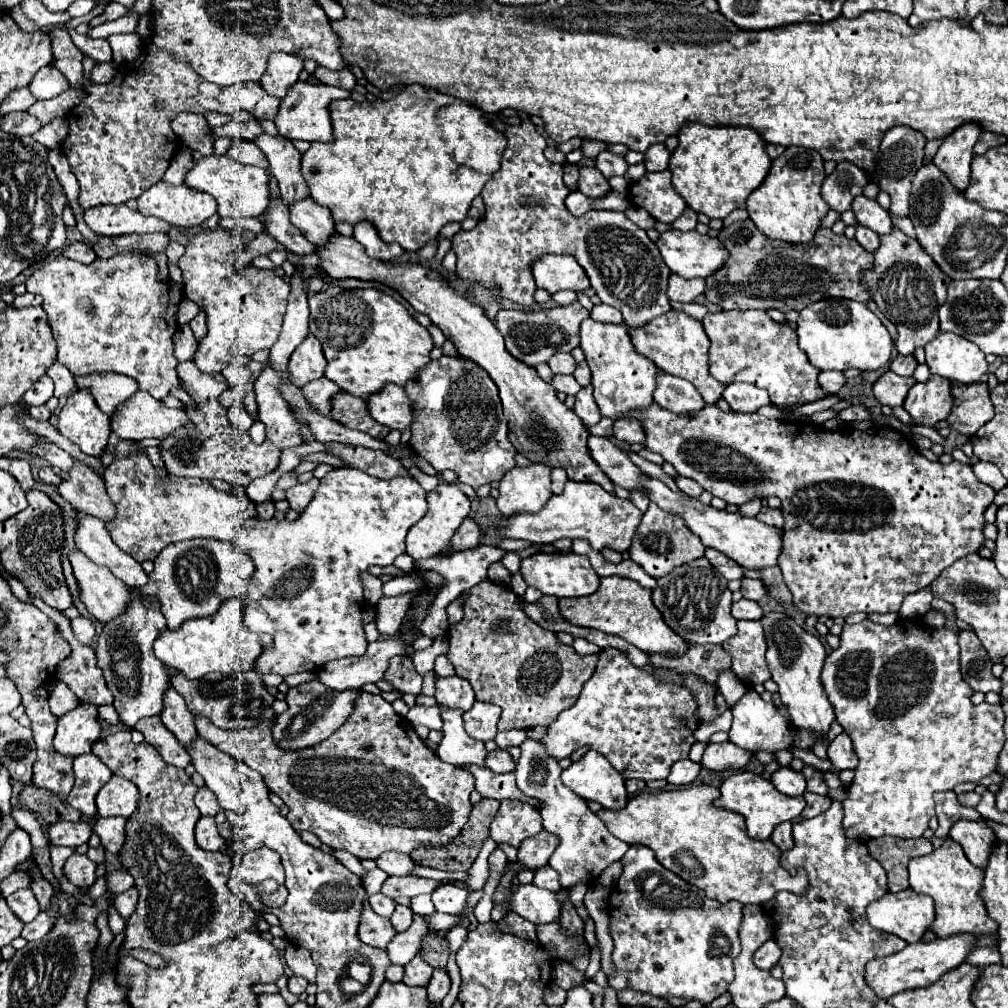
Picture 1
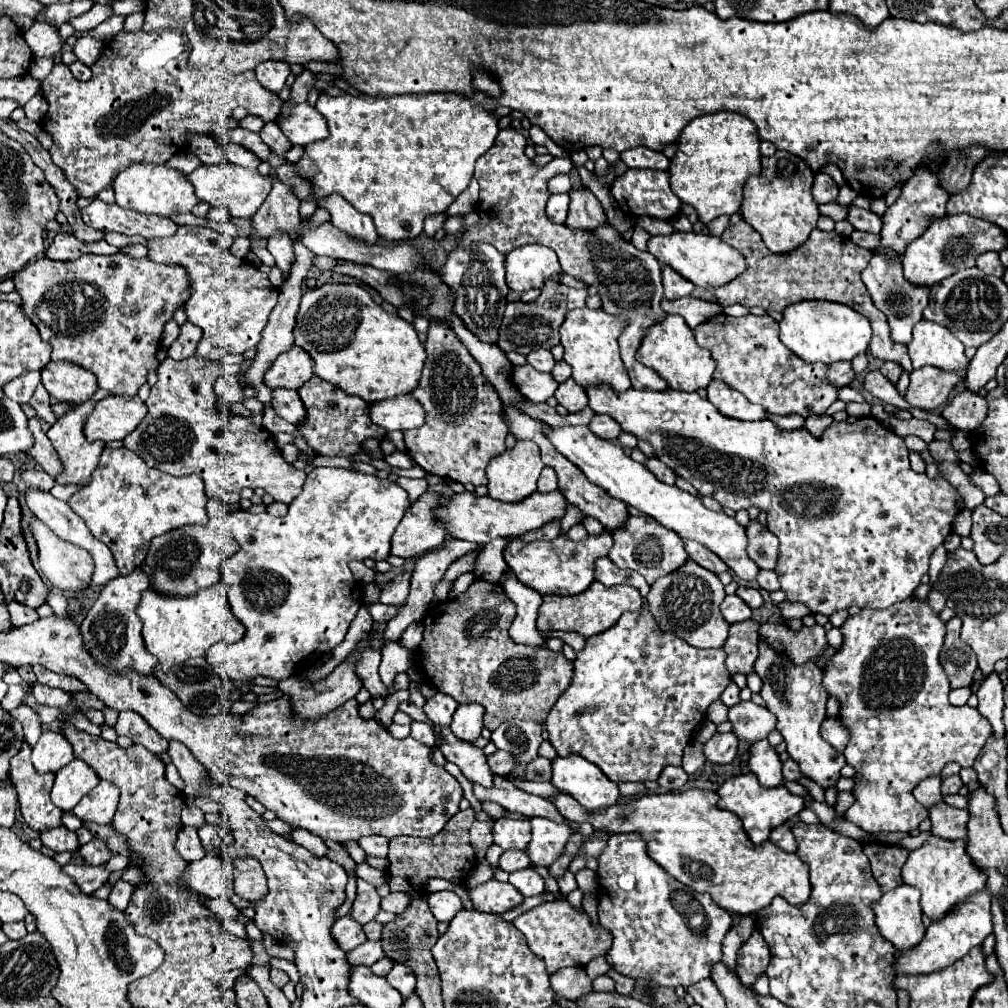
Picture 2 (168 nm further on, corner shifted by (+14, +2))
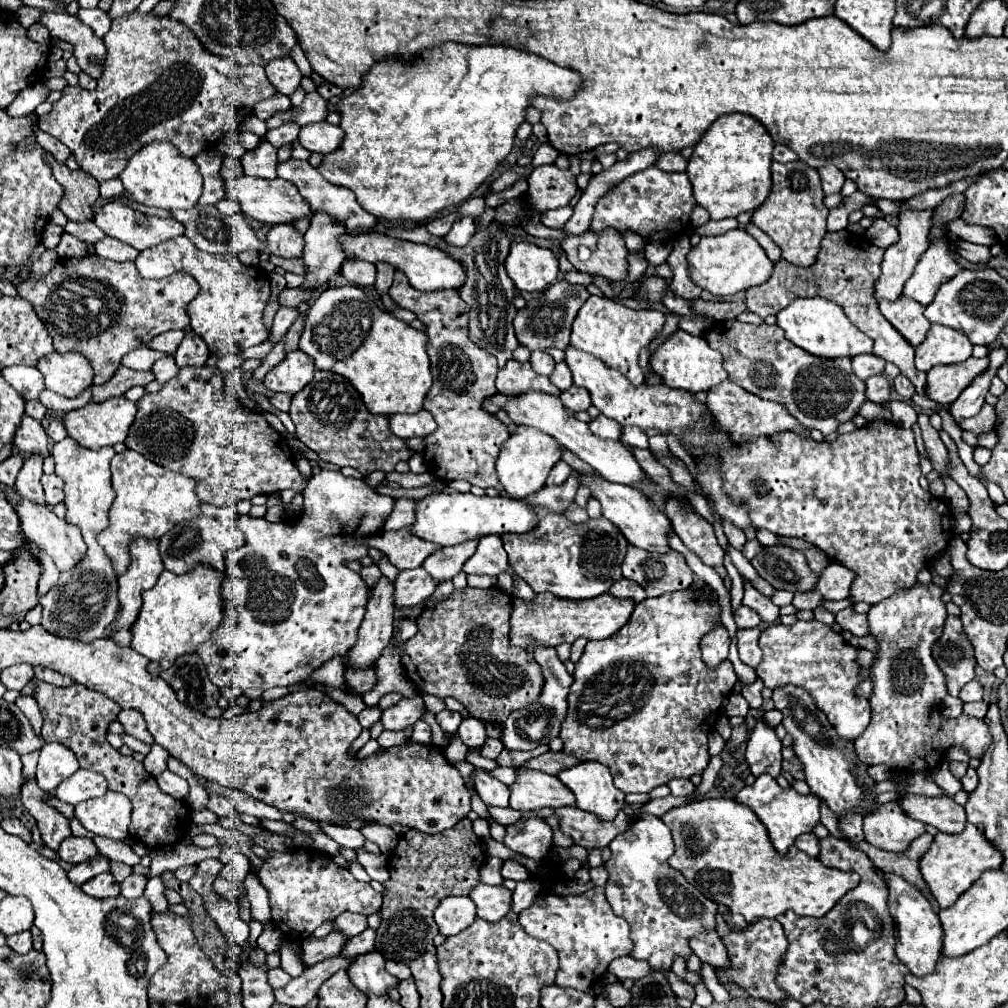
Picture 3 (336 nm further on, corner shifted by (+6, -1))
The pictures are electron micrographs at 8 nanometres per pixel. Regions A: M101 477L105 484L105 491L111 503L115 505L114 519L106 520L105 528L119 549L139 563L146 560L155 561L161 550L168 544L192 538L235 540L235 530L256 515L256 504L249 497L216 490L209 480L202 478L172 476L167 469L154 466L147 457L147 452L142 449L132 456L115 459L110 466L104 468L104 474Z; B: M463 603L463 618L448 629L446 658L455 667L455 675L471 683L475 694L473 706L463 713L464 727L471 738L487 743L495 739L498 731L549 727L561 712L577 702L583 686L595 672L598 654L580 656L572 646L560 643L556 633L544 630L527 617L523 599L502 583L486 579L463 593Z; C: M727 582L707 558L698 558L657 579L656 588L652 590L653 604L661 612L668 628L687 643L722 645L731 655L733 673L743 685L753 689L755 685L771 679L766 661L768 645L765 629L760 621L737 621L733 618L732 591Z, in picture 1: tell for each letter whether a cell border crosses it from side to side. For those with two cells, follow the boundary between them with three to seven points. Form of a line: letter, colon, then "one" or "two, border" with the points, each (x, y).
A: one
B: two, border (476, 701), (490, 701), (499, 707), (501, 710), (496, 726), (498, 730)
C: two, border (738, 621), (737, 630), (734, 635), (722, 645)

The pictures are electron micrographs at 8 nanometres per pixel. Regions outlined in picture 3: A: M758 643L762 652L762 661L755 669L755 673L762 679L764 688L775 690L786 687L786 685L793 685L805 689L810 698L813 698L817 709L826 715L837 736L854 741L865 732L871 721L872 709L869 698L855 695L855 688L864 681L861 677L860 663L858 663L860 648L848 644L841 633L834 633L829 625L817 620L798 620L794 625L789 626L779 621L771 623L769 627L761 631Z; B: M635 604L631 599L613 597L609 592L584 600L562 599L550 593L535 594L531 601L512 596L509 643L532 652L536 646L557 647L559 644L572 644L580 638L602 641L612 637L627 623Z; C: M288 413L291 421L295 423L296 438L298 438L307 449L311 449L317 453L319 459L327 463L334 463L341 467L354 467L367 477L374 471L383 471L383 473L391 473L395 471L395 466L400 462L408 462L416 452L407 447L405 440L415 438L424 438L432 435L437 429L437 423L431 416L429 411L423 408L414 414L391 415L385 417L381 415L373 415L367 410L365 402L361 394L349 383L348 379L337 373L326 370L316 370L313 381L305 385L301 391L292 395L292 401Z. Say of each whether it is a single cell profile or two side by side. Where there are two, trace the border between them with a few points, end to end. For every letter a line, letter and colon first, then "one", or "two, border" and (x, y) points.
A: one
B: one
C: two, border (388, 417), (389, 428), (404, 440)

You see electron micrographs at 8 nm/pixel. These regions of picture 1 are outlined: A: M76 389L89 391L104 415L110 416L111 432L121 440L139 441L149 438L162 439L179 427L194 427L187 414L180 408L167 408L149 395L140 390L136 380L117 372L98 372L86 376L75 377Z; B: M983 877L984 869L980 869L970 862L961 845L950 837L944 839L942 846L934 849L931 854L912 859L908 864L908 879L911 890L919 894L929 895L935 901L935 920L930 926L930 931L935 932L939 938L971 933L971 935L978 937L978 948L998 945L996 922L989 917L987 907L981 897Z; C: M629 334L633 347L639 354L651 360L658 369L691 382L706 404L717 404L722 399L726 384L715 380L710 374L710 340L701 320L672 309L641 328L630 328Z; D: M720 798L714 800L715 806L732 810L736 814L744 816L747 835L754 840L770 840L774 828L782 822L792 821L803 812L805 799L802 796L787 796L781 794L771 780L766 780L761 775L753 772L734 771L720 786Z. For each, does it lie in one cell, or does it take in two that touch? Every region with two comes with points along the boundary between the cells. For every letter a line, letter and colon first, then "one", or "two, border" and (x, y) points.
A: two, border (139, 389), (127, 397), (110, 416)
B: one
C: one
D: one

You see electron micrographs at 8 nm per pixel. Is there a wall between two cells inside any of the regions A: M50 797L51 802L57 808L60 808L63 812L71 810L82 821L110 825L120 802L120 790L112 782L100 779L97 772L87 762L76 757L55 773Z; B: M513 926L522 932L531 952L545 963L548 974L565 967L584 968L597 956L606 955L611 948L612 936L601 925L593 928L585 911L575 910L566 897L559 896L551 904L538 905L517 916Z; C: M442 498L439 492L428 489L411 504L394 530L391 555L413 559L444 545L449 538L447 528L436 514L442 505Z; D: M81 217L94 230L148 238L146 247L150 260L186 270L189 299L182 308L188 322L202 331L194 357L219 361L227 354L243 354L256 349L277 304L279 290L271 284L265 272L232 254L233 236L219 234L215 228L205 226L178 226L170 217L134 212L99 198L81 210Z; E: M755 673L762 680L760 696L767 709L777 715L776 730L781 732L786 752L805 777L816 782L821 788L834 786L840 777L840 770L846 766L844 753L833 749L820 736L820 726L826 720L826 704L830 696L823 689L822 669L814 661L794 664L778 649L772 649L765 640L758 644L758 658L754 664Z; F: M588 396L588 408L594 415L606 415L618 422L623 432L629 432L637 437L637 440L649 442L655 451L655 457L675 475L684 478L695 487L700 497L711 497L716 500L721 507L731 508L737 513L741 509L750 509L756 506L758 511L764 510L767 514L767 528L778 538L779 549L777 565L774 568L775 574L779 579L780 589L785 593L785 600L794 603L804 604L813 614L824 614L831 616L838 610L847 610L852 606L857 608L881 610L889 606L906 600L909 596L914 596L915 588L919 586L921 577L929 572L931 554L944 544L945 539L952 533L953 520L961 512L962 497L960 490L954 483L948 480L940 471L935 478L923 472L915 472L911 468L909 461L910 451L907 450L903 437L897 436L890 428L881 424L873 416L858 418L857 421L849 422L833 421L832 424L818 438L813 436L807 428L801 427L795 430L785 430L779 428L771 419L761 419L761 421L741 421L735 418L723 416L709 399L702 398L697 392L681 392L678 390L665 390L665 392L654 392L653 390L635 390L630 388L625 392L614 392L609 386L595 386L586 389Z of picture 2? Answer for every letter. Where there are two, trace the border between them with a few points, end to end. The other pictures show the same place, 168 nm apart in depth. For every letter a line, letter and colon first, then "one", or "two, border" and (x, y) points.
A: two, border (100, 779), (72, 808), (72, 811)
B: one
C: one
D: two, border (179, 226), (171, 235), (154, 237), (149, 240)
E: one
F: one

